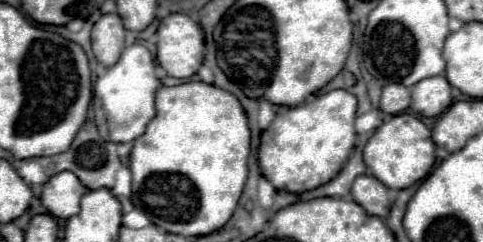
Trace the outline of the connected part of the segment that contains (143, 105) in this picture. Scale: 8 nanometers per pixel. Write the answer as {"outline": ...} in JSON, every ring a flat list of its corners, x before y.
{"outline":[[132,44,124,48,122,58,102,74,94,84,92,108,98,132,108,142,132,142,136,140,148,126,148,122,156,116,154,94,160,88,160,80,156,78,156,62,150,56,148,48,142,44]]}

